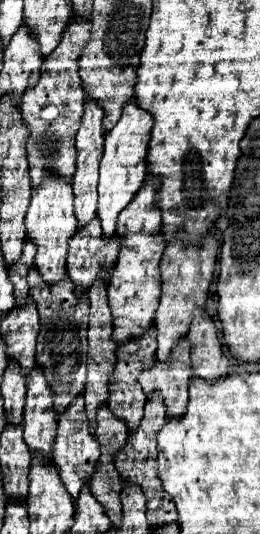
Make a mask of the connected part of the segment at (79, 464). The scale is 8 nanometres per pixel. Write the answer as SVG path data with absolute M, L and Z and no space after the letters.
M83 396L75 398L75 404L69 406L61 416L59 416L59 426L57 426L57 438L53 444L53 464L57 466L59 478L67 492L71 494L73 502L77 500L79 492L83 486L91 482L91 476L95 474L95 468L99 464L99 444L97 438L89 434L89 420L83 408Z

